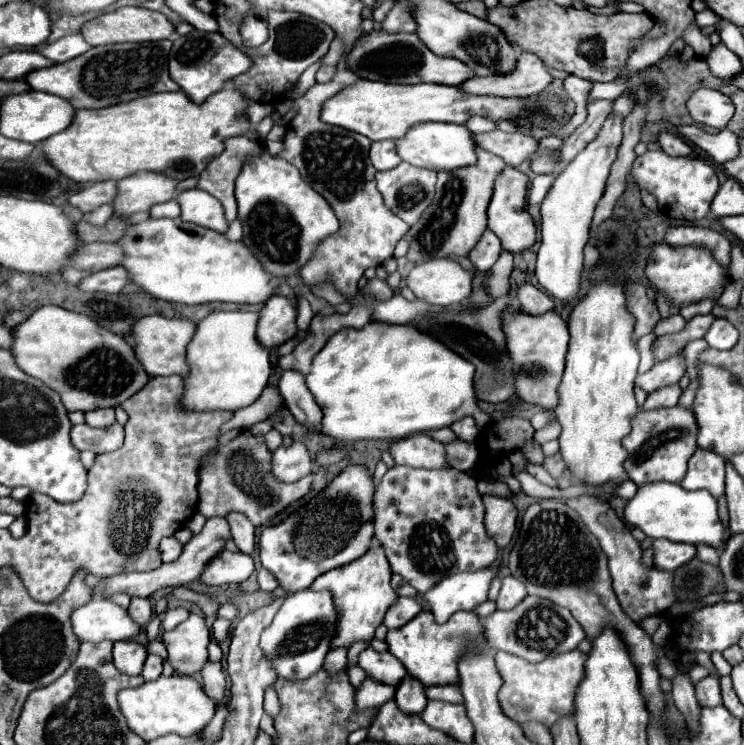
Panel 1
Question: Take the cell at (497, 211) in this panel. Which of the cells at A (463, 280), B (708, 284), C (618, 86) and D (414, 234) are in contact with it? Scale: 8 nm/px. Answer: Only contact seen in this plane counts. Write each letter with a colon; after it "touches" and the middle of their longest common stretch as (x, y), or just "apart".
A: apart
B: apart
C: apart
D: touches (491, 195)

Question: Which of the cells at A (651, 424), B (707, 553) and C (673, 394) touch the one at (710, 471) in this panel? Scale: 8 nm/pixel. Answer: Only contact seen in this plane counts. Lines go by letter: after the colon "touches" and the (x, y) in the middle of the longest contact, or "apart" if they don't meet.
A: touches (687, 465)
B: apart
C: apart

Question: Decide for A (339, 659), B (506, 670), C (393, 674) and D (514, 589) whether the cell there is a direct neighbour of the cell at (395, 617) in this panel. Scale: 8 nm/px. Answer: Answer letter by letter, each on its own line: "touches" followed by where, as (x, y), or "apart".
A: apart
B: apart
C: apart
D: apart

